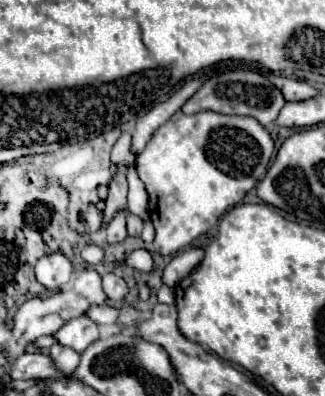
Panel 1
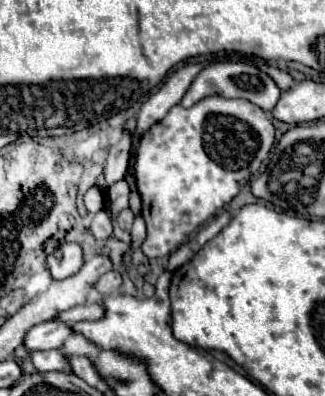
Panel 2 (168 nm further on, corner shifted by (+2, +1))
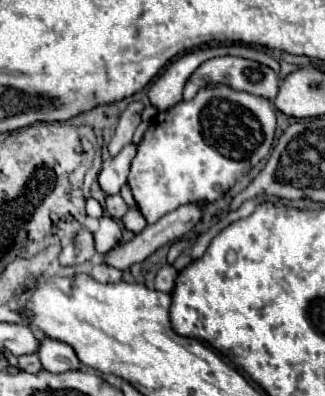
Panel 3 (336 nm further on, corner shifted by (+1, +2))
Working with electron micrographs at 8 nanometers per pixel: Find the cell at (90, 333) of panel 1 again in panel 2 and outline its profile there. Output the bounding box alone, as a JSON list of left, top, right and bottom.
[24,319,74,351]

